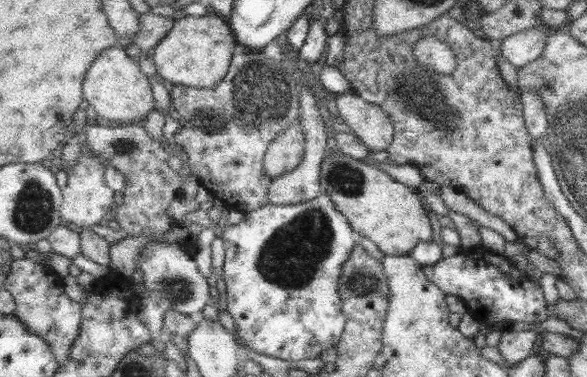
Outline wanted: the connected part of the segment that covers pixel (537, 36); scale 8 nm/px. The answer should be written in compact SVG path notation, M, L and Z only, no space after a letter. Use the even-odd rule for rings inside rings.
M537 26L537 28L513 34L502 40L500 53L509 64L513 64L517 69L521 68L541 56L549 33L551 33L549 28Z

